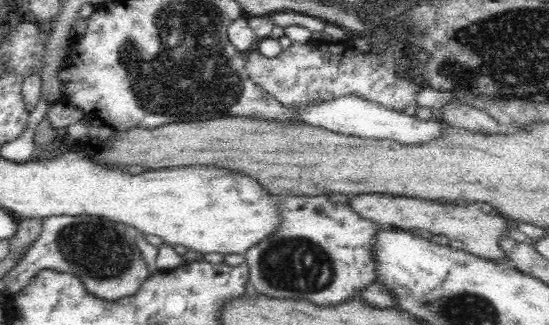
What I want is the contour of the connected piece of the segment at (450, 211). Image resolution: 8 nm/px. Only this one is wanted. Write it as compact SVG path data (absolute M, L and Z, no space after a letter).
M367 193L353 195L341 199L347 206L351 206L360 216L373 220L393 228L405 230L429 231L433 236L442 235L450 240L461 241L462 250L473 253L486 260L506 260L505 252L499 247L499 239L503 238L505 227L508 224L505 217L493 217L481 210L478 203L467 203L467 205L455 205L446 201L432 201L429 199L417 199L416 197L405 197L404 195L391 195L389 193Z

